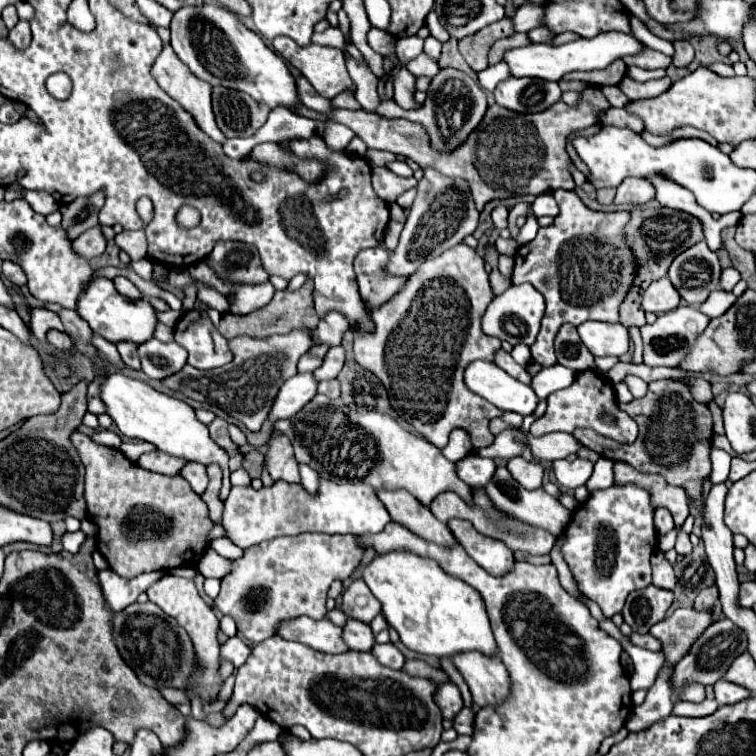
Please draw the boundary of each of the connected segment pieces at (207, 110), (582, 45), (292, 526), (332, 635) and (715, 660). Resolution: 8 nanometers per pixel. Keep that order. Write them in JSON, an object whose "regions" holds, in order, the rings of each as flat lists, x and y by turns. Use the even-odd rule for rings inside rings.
{"regions":[[[163,44,163,50,161,54,157,56,153,68,151,68,151,74,153,78,157,80,157,84,171,96,175,98,197,122,197,126,207,134,211,136,213,140,217,142,225,142,225,136,221,134,221,130,217,128,215,124,215,116,213,116,213,110,211,110,211,86,207,82,201,82,197,76,189,74,189,70,185,70,185,64,177,58,177,54,173,54,173,48,169,44]],[[607,32,607,34,599,34,591,40,579,38,575,42,563,44,563,46,553,46,553,44,527,44,523,48,513,48,507,50,503,54,503,62,507,62,509,66,509,74,513,78,541,78,541,80,549,80,549,82,559,82,567,72,575,72,575,70,599,70,609,66,613,60,629,56,629,54,637,54,641,50,641,42,635,40,629,34,621,34,621,32]],[[321,480,319,492,313,496,301,484,275,482,271,488,253,490,247,488,231,488,229,498,225,500,225,510,221,518,221,526,225,528,225,536,239,548,249,548,263,540,273,540,279,536,297,536,303,532,323,532,323,534,377,534,391,522,389,512,381,506,381,500,375,496,375,490,361,484,335,484,331,480]],[[307,616,281,622,279,636,285,640,295,640,301,644,307,644,315,650,327,652,327,654,343,654,349,650,349,646,343,642,343,630,335,626,331,620,313,620]],[[721,618,717,620,713,626,707,628,707,632,693,644,691,652,687,656,681,658,681,662,675,666,673,672,673,696,679,694,681,686,685,686,687,682,699,682,699,684,715,684,717,680,721,680,727,672,727,668,731,666,731,662,737,658,737,654,743,654,747,650,747,640,745,640,745,632,735,626,729,618]]]}

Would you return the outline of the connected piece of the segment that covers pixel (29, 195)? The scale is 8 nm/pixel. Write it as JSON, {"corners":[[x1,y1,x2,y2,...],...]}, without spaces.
{"corners":[[23,190,23,198,29,202,29,206,31,206,35,212,39,212,39,214,43,214,43,216,47,216,47,214,51,214,51,212,55,212,55,210,59,208,59,204,53,200,53,196,51,196,51,194,45,194,45,192]]}

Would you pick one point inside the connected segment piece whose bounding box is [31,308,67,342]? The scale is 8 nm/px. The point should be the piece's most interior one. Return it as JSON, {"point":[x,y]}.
{"point":[41,320]}

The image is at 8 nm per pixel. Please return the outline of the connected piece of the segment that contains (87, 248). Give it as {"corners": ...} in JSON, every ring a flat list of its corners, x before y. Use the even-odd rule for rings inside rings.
{"corners":[[93,226,93,230,85,230,85,234,73,240,73,250,77,254,83,254,87,260,101,256,105,252,105,236,101,232,101,226]]}

